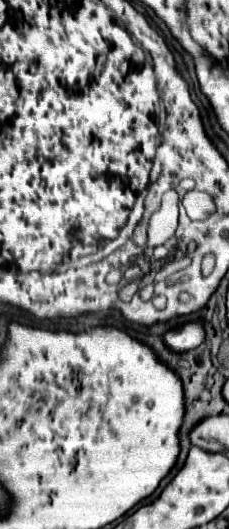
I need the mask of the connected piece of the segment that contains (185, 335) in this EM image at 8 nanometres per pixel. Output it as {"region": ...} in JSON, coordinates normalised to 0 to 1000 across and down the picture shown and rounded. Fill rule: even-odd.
{"region":[[[860,601],[860,605],[834,605],[834,609],[808,609],[808,612],[790,612],[790,616],[747,620],[747,624],[721,628],[712,643],[721,643],[721,650],[729,650],[738,658],[755,658],[764,665],[843,662],[843,658],[860,658],[860,654],[895,643],[886,605]]]}

